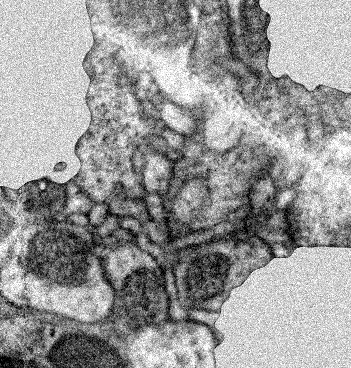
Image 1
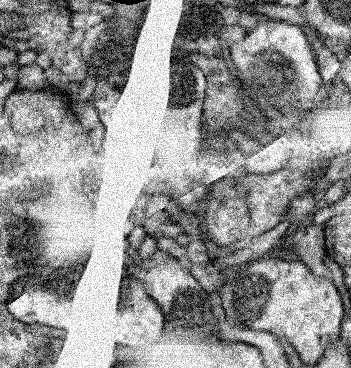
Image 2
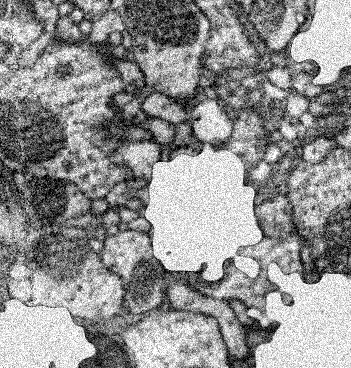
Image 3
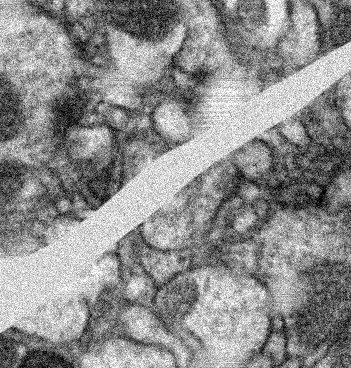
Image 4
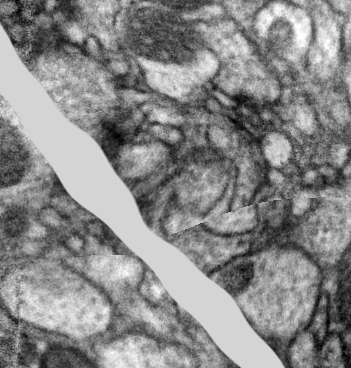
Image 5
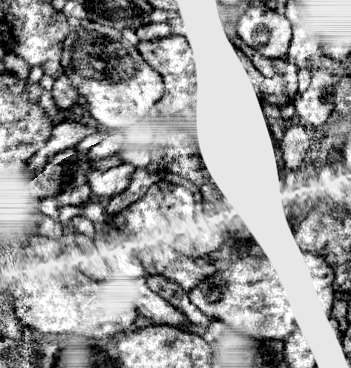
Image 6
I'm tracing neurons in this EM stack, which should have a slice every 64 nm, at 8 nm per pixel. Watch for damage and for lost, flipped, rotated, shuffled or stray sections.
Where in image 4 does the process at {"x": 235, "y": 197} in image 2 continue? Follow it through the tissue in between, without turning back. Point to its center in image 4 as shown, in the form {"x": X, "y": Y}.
{"x": 161, "y": 234}

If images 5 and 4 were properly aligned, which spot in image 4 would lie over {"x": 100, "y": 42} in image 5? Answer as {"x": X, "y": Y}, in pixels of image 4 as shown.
{"x": 65, "y": 2}

